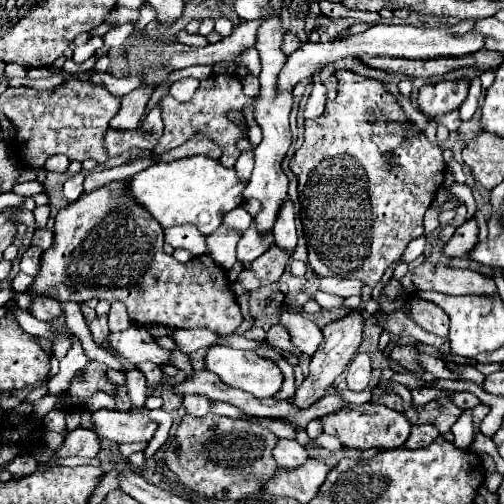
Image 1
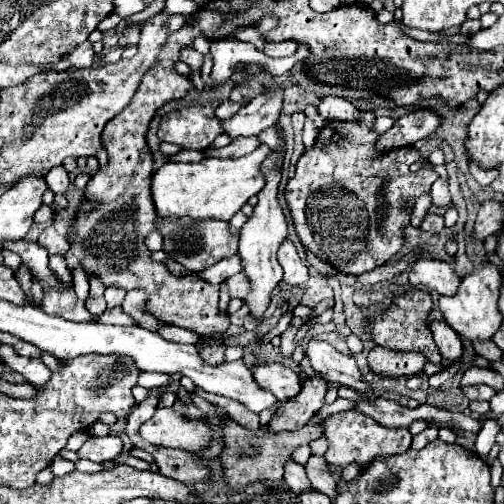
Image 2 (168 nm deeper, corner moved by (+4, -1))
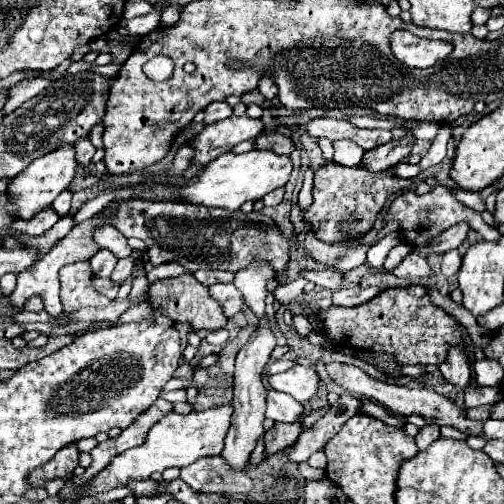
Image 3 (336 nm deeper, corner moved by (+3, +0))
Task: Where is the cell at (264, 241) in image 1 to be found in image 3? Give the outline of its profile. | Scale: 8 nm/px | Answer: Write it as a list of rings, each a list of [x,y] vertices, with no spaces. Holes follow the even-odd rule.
[[[199,270],[195,272],[195,278],[201,282],[201,284],[217,284],[217,282],[231,282],[233,280],[233,272],[227,272],[227,270]]]

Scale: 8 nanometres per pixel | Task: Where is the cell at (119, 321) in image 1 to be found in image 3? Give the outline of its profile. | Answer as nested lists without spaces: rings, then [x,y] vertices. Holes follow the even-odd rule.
[[[131,258],[119,260],[117,266],[115,266],[115,270],[113,270],[113,274],[111,274],[111,280],[117,282],[117,284],[123,284],[123,282],[129,278],[131,268],[133,268],[133,260],[131,260]]]

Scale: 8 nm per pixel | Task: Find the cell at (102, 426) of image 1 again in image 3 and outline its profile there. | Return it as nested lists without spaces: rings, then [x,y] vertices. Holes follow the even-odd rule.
[[[229,404],[211,408],[211,410],[203,410],[203,412],[193,410],[185,416],[177,414],[177,412],[165,414],[147,432],[145,444],[115,456],[115,460],[91,480],[89,494],[99,494],[99,492],[107,492],[111,488],[123,486],[123,484],[127,484],[129,478],[131,480],[145,480],[153,472],[163,472],[165,468],[171,468],[171,466],[183,468],[183,466],[193,464],[197,458],[221,454],[223,440],[225,440],[225,434],[229,430],[229,424],[231,424],[231,414],[233,414],[233,408]]]

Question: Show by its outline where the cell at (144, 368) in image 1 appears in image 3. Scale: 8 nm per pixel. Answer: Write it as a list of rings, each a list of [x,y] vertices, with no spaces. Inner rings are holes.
[[[223,456],[199,458],[191,466],[181,468],[181,476],[197,492],[215,492],[215,494],[247,494],[253,486],[251,478],[233,470]]]

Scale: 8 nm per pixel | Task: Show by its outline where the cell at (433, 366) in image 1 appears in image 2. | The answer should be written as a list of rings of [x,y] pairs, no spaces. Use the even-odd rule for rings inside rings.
[[[374,345],[368,353],[368,367],[378,377],[412,377],[422,371],[426,357],[422,353],[400,353],[388,347]]]

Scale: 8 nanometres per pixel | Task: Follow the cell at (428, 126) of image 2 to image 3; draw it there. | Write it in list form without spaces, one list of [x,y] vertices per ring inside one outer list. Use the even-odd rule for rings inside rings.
[[[407,130],[407,136],[403,138],[393,138],[387,144],[381,144],[377,148],[371,148],[363,156],[363,166],[369,172],[383,172],[393,168],[397,162],[409,156],[411,148],[415,144],[415,136]]]

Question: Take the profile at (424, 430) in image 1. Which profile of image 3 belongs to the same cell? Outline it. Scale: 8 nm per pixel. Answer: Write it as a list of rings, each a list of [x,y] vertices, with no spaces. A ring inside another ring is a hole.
[[[427,424],[419,430],[419,434],[415,436],[415,442],[417,442],[417,448],[419,450],[425,450],[429,444],[433,444],[435,440],[439,438],[439,426],[437,424]]]

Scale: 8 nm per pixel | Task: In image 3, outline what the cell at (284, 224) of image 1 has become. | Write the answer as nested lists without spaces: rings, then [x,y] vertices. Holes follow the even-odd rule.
[[[301,268],[301,270],[299,270],[299,276],[305,278],[307,282],[319,284],[319,286],[329,288],[329,290],[339,290],[341,284],[343,284],[341,274],[331,272],[331,270],[307,270],[307,268]]]

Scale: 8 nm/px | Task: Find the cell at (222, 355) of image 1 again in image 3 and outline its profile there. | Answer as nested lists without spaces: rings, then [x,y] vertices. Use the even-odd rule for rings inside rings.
[[[293,366],[291,370],[269,378],[269,386],[273,390],[295,396],[295,400],[301,404],[305,404],[317,392],[317,384],[319,376],[313,366]]]

